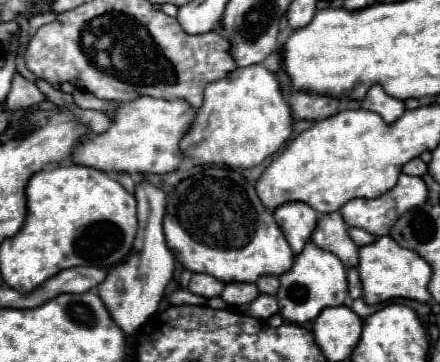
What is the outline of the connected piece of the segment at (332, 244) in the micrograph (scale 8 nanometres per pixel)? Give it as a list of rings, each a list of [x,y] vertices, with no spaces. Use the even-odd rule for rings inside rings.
[[[335,211],[329,215],[323,215],[317,223],[317,229],[311,237],[311,241],[329,253],[335,253],[345,267],[357,267],[357,251],[359,247],[351,241],[347,235],[347,225],[343,217]]]

